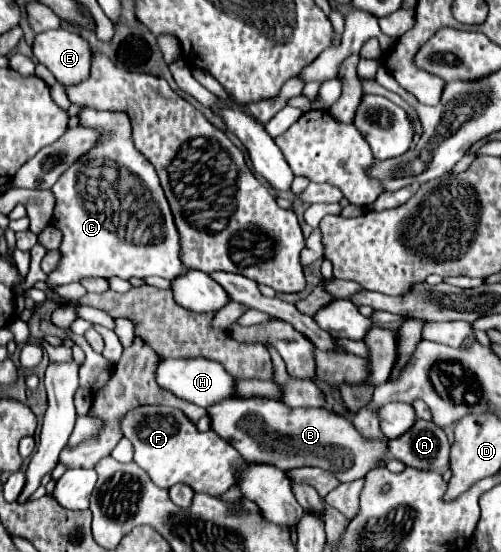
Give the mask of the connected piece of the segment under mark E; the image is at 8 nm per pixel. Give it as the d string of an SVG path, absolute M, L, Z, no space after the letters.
M66 28L40 32L34 38L32 52L64 86L80 84L88 78L92 52L88 42L76 32Z

